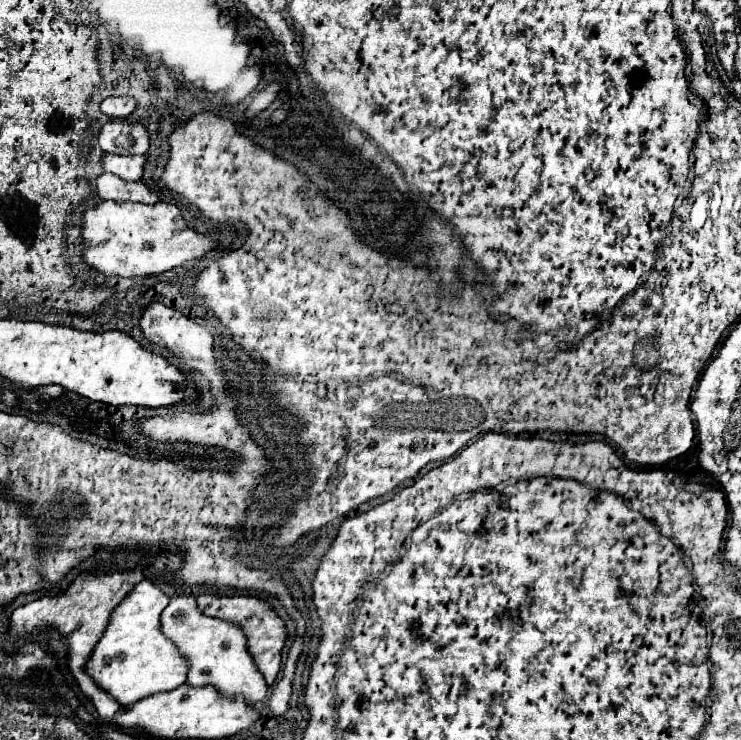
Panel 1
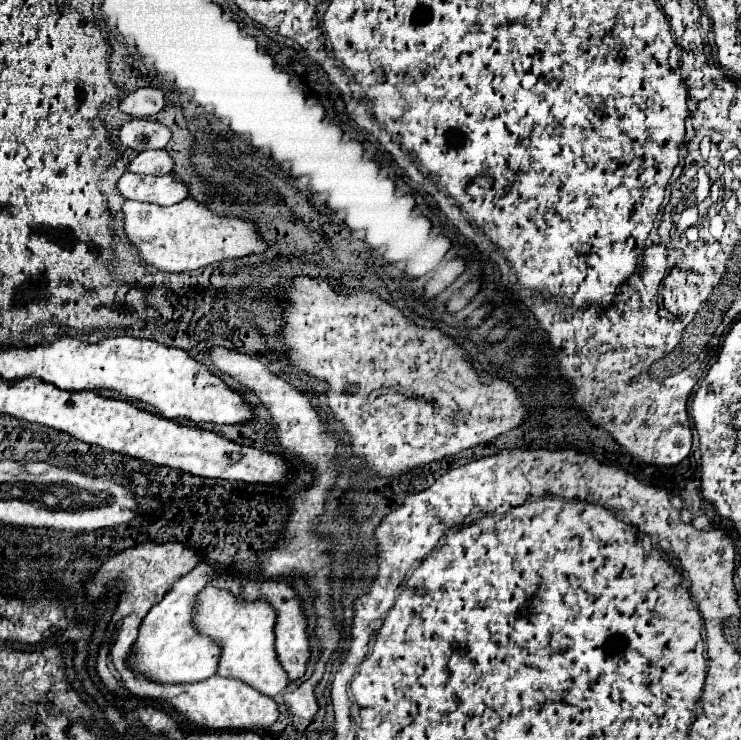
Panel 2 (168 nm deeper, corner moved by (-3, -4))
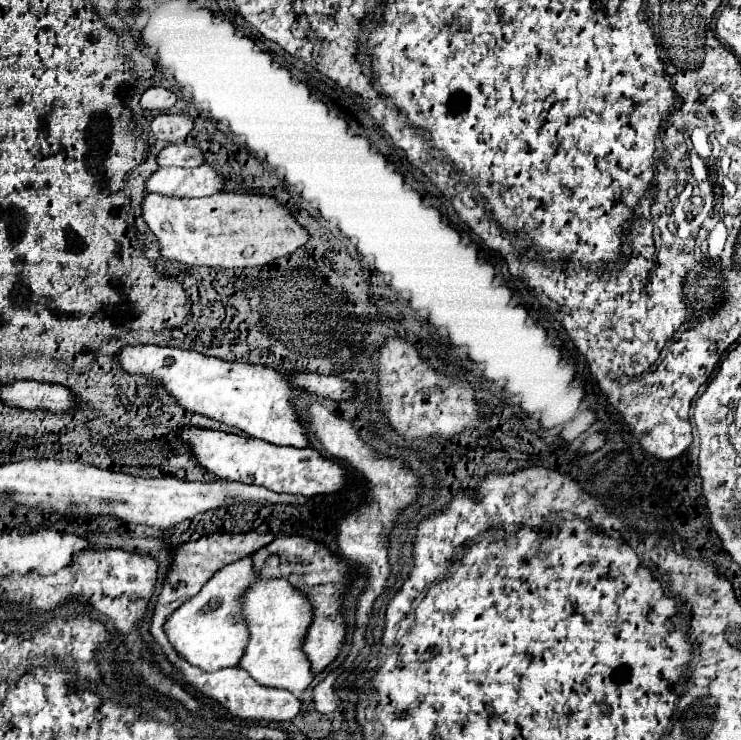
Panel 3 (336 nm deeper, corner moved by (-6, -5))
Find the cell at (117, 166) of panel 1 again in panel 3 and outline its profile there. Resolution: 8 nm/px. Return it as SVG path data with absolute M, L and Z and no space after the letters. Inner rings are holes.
M172 143L166 149L162 149L160 155L158 155L160 167L168 167L168 165L198 167L204 161L206 161L204 153L196 145L188 145L188 143Z

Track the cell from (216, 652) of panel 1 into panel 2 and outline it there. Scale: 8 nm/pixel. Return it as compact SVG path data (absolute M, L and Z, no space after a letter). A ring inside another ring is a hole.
M209 584L207 588L203 588L203 592L197 594L193 614L193 628L197 628L197 632L209 636L221 646L219 666L215 674L241 680L243 684L249 684L251 688L257 688L257 692L271 698L277 696L289 684L285 670L277 662L273 634L275 610L267 602L239 602L233 594L217 590Z

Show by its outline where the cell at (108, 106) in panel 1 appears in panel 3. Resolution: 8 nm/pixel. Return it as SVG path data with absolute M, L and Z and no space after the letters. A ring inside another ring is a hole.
M150 87L142 99L140 99L144 109L156 109L156 111L168 111L170 107L176 105L176 95L164 87Z

